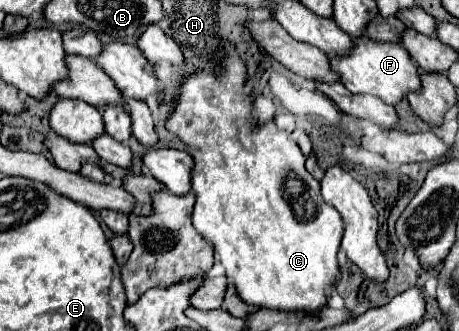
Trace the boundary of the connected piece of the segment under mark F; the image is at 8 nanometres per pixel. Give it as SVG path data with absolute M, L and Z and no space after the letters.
M366 36L354 40L354 50L346 58L332 58L332 68L340 74L342 84L352 94L372 94L380 98L382 102L388 102L396 106L408 92L420 92L420 74L418 66L412 62L410 54L400 44L388 44L388 42L372 42Z

